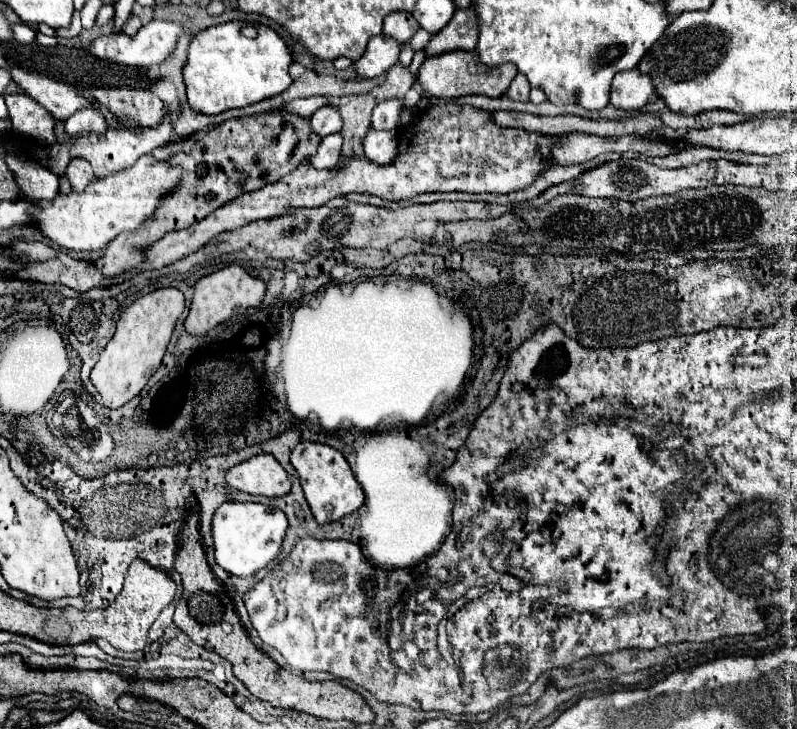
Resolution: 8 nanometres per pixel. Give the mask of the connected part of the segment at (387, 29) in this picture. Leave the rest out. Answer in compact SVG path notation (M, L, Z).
M395 11L383 21L383 33L387 37L393 37L397 43L409 41L417 29L419 29L417 21L413 19L411 13L405 11Z

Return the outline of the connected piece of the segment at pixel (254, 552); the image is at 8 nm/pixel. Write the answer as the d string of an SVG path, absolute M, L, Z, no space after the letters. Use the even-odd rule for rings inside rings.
M223 503L213 517L213 541L215 541L215 559L217 563L237 577L251 577L257 571L273 563L281 545L277 545L277 533L273 533L273 519L259 519L259 509L255 503Z

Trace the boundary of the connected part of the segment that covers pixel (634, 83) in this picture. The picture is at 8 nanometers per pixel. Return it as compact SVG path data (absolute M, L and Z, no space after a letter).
M637 69L615 75L611 83L611 105L621 111L641 111L653 97L653 87L645 75L637 75Z

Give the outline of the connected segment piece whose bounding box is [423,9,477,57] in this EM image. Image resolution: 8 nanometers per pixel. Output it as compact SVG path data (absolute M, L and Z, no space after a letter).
M459 9L449 25L433 35L433 39L423 47L425 57L441 55L445 51L473 51L477 45L477 33L473 31L473 15L469 9Z

